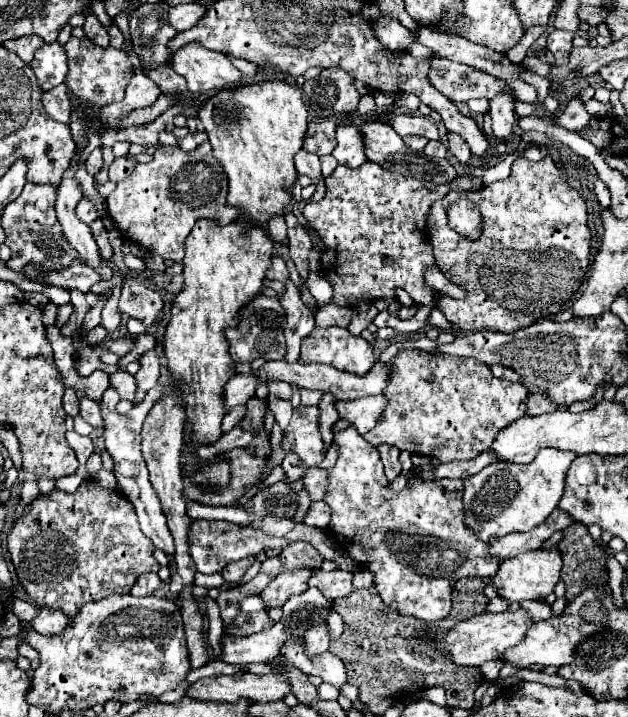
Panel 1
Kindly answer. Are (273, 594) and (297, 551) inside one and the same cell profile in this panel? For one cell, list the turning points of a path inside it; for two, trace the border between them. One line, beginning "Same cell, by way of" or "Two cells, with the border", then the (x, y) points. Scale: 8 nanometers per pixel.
Two cells, with the border (261, 594), (272, 581), (276, 580), (280, 573), (294, 571), (294, 569), (317, 570)

